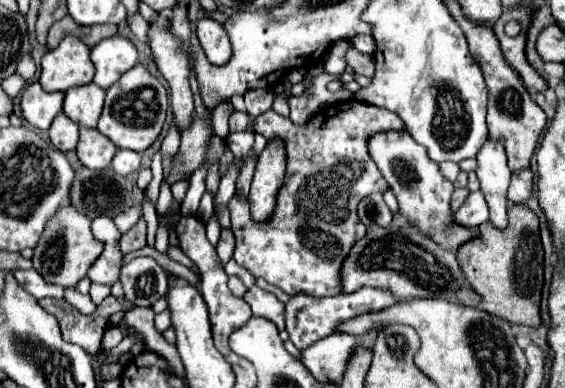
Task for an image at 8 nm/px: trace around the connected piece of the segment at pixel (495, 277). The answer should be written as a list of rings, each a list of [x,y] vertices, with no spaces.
[[[509,207],[509,227],[497,231],[489,221],[481,227],[481,237],[465,243],[457,251],[465,279],[473,291],[483,297],[481,307],[509,321],[511,325],[539,327],[541,321],[541,289],[543,289],[543,245],[539,237],[539,219],[529,207]]]

